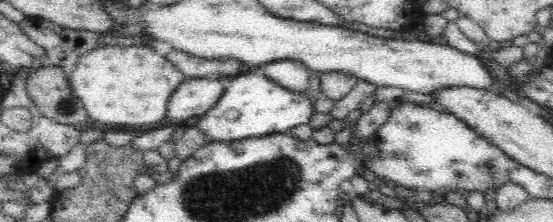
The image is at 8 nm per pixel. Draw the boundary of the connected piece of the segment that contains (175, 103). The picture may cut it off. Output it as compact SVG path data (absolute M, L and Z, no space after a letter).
M186 79L171 93L165 112L181 110L183 106L197 106L197 102L217 102L223 91L219 80Z

